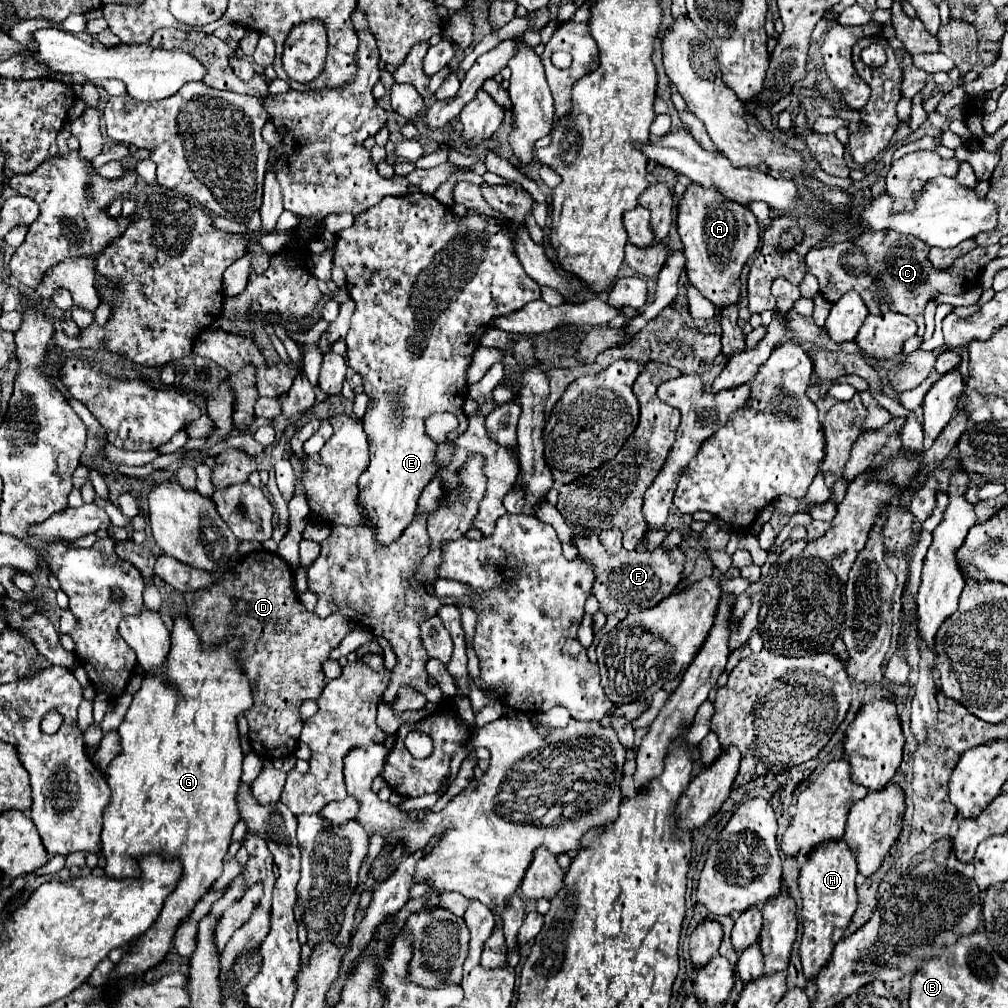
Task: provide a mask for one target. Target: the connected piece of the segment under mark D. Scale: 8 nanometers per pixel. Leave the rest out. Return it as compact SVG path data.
M264 549L242 555L218 585L194 593L184 593L184 599L188 607L186 615L188 619L192 619L194 631L198 633L198 637L206 647L228 643L240 637L238 663L242 667L242 673L246 673L250 679L252 697L254 697L254 705L250 707L250 711L246 711L252 751L262 761L292 757L302 731L300 713L298 713L300 705L306 699L318 701L318 697L322 695L322 687L326 687L326 679L320 665L322 661L328 659L330 651L338 647L338 643L356 627L356 623L338 612L325 619L316 617L314 613L308 613L292 589L290 565L280 555Z

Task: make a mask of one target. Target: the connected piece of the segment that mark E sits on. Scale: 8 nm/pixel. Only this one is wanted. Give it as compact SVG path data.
M408 193L402 197L386 197L382 199L382 203L370 207L368 211L364 211L362 215L354 217L354 223L348 229L342 229L336 235L336 243L332 247L334 257L332 263L340 265L346 273L346 289L350 293L350 299L356 303L356 311L352 315L352 327L346 335L346 363L362 375L362 385L364 385L364 393L370 397L366 415L362 419L362 427L368 435L368 445L370 445L370 465L368 471L364 471L358 479L358 499L360 505L364 507L364 523L370 523L376 531L376 541L378 545L388 545L394 539L398 539L398 535L402 535L402 531L414 521L416 517L416 503L420 493L424 491L424 487L432 481L432 477L436 475L438 467L436 467L436 451L438 451L438 443L434 443L424 427L424 419L432 413L440 413L440 411L450 411L458 417L458 427L454 431L450 431L450 439L458 437L466 431L468 427L468 417L464 419L464 401L468 397L468 385L466 385L466 369L472 361L472 353L474 349L480 345L480 337L482 333L490 327L490 321L494 317L500 315L508 315L512 311L520 311L526 303L540 299L540 285L536 281L532 281L526 271L522 269L522 265L518 263L518 257L514 255L514 247L512 247L512 237L504 231L504 227L488 217L480 217L474 215L472 211L468 213L468 217L460 219L452 215L452 209L446 207L444 203L440 203L438 199L424 195L424 193Z

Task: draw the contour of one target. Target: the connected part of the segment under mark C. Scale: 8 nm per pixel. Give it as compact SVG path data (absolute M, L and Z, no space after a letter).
M866 231L858 239L848 239L844 243L834 243L828 247L814 247L806 255L808 271L818 279L820 295L828 303L836 303L848 291L858 291L866 309L872 315L898 311L908 315L918 325L918 335L924 333L924 307L932 295L952 293L962 295L978 283L984 267L996 257L1000 243L988 247L976 247L962 259L956 259L950 271L934 271L928 261L930 247L916 239L914 235L878 235L878 231Z

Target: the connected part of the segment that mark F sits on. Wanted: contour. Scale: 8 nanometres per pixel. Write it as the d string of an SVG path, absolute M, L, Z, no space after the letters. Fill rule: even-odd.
M572 535L572 543L578 553L592 559L596 567L596 583L594 583L592 593L600 603L600 611L626 609L626 613L634 613L634 611L650 609L678 587L682 571L684 571L686 555L682 553L680 547L672 547L672 549L658 547L646 553L622 549L620 553L610 555L598 541L598 535L588 535L588 537Z

